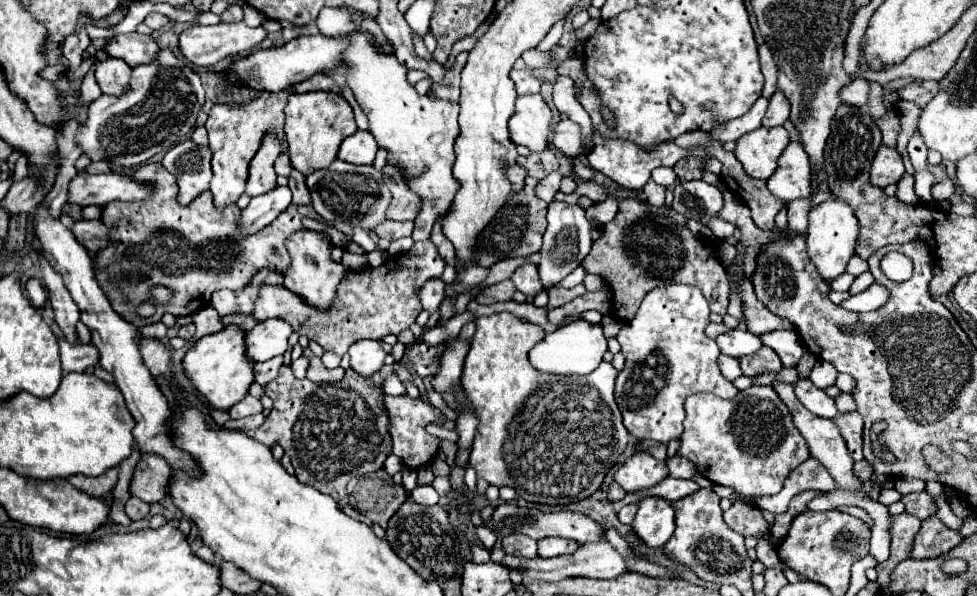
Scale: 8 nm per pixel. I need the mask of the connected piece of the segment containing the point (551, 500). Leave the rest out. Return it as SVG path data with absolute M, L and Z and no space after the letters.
M501 312L501 314L493 314L493 316L481 316L475 318L475 334L471 340L471 350L465 358L465 366L463 366L463 374L461 374L461 388L469 400L469 404L473 406L477 418L479 418L479 426L477 426L477 434L473 440L473 450L469 456L469 466L475 468L479 478L485 478L489 484L495 486L511 486L523 500L527 502L535 502L535 504L549 504L549 506L567 506L571 502L579 502L583 498L589 498L595 490L599 490L599 486L603 484L605 474L615 466L619 454L625 450L627 440L629 440L629 432L625 430L623 422L621 422L621 414L619 408L615 404L613 398L613 388L615 388L615 378L617 378L617 370L609 364L609 362L601 362L591 374L587 376L567 376L563 380L551 380L549 374L539 372L539 370L527 370L527 354L529 350L541 340L545 338L545 330L537 324L527 324L523 320L519 320L517 316L509 314L509 312Z

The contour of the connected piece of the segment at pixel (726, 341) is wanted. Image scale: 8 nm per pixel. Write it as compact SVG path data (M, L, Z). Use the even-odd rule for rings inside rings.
M745 328L729 330L729 332L721 334L715 342L717 342L721 354L733 356L733 358L741 358L741 356L747 356L747 354L753 354L753 352L757 352L763 346L759 336L749 334Z

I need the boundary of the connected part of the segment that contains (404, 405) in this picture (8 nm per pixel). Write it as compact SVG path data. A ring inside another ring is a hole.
M385 396L385 408L389 414L389 434L393 440L393 454L411 470L427 466L439 450L439 440L425 432L425 426L435 424L443 414L439 408L423 400L407 400L407 396Z

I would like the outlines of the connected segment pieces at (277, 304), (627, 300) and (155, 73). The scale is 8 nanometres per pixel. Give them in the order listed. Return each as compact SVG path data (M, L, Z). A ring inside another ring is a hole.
M431 240L415 242L413 248L401 256L387 258L379 268L361 268L347 270L343 280L337 286L335 300L327 310L319 310L307 304L299 294L287 290L283 284L263 284L255 300L251 318L255 322L265 322L269 318L285 320L293 332L307 336L323 346L323 350L343 356L351 344L359 340L381 340L387 334L399 334L409 328L421 308L417 290L429 280L443 272L445 262L437 254L437 248Z
M621 200L617 216L603 226L603 236L593 242L591 252L581 264L587 272L601 276L613 290L615 316L633 320L641 298L659 284L695 284L709 302L711 312L725 316L729 306L729 280L713 248L705 248L685 226L685 218L665 206L657 208L641 200Z
M169 48L159 50L151 64L135 66L129 90L121 96L101 94L89 104L87 118L79 126L75 144L91 158L105 160L117 168L137 168L149 158L175 146L195 128L195 120L205 102L203 84L185 62Z

